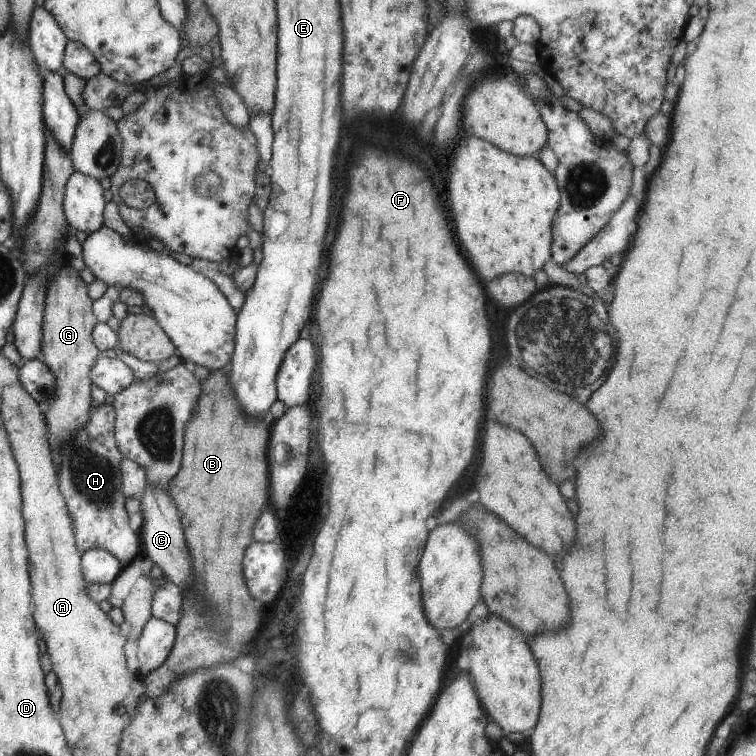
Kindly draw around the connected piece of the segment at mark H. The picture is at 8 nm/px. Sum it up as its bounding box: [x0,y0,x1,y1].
[58,404,141,567]

